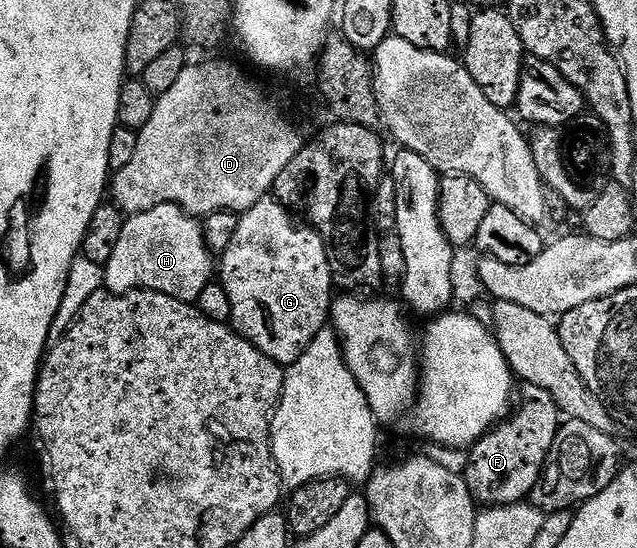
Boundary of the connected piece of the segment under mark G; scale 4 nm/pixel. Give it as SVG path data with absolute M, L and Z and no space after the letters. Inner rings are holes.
M276 196L259 199L255 207L240 214L231 247L219 257L219 283L231 299L232 328L282 367L293 365L311 347L311 339L326 328L335 300L335 282L323 239L312 227L300 229L288 212L292 213Z

